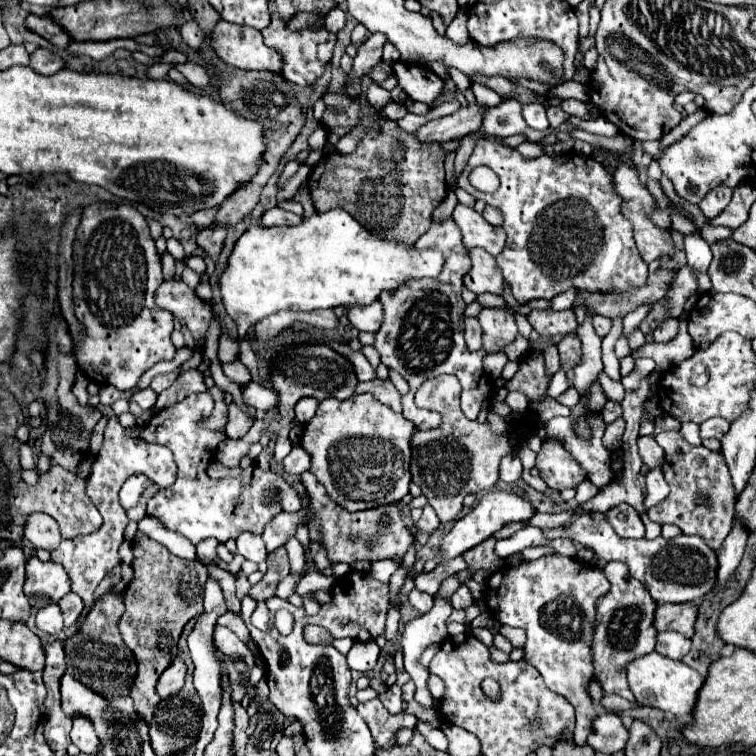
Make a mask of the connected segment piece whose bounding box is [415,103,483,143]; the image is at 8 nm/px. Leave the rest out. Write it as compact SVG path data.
M471 103L467 107L461 107L453 115L433 119L425 125L421 125L415 131L415 137L421 143L445 143L465 137L471 131L477 131L481 127L481 107L479 103Z

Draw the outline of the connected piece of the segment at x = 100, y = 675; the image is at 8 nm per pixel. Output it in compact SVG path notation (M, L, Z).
M109 589L103 597L99 597L87 615L87 623L83 625L83 631L79 635L71 635L65 641L65 655L67 655L67 673L71 673L77 681L93 689L105 699L113 697L127 697L131 693L131 687L135 683L137 675L137 661L133 651L123 643L119 633L119 619L125 611L123 593L115 593Z

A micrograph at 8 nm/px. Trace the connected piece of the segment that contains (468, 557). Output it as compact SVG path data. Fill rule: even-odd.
M491 537L491 539L485 539L483 543L479 543L479 545L475 545L473 549L469 549L469 551L465 551L463 553L463 557L465 557L465 561L469 563L469 571L477 571L477 569L485 569L485 571L489 571L489 573L493 573L495 569L499 569L499 567L503 567L503 559L499 559L497 555L495 555L495 537Z

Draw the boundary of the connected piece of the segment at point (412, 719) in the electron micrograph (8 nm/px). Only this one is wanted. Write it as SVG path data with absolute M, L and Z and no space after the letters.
M371 699L357 705L357 713L365 719L365 723L371 729L371 735L379 747L391 747L395 745L395 731L401 727L415 727L419 719L409 713L391 715L379 699Z

